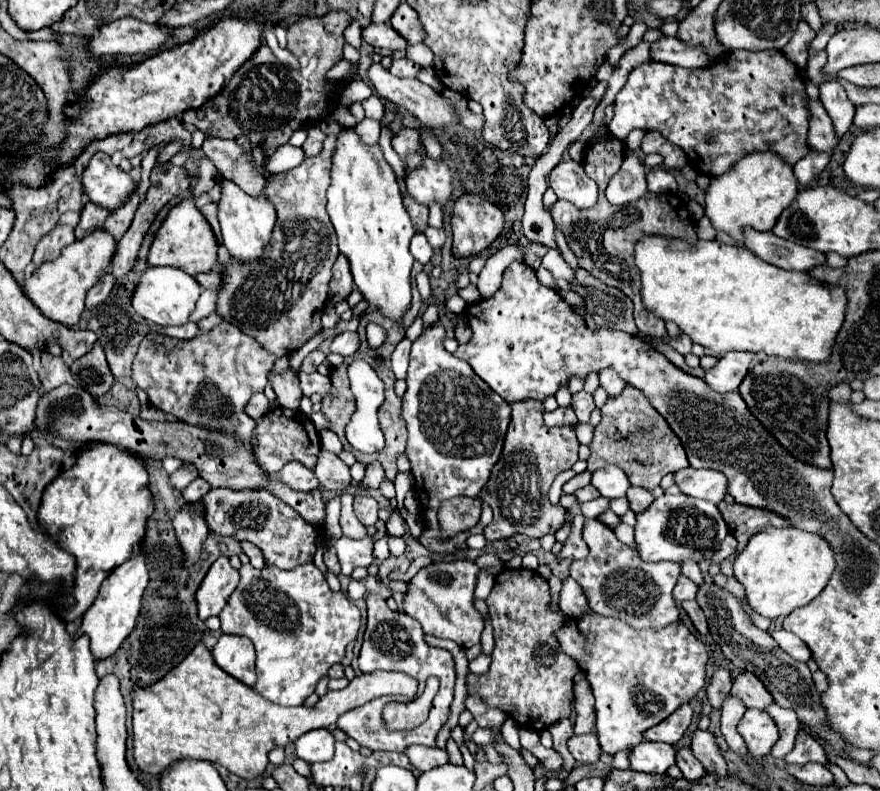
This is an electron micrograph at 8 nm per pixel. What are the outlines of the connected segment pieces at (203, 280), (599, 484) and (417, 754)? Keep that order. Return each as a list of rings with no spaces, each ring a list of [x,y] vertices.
[[[209,271],[195,277],[201,287],[205,289],[219,289],[223,285],[223,271]]]
[[[603,467],[603,469],[595,471],[591,483],[599,489],[599,493],[603,497],[609,497],[609,499],[625,497],[627,489],[631,487],[625,471],[619,467]]]
[[[411,745],[405,749],[405,755],[409,757],[415,771],[427,771],[437,765],[447,763],[447,751],[439,747],[423,747],[423,745]]]

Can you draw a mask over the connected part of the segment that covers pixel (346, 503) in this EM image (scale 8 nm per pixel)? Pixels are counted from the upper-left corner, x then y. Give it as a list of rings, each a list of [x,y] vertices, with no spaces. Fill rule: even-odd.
[[[349,493],[341,495],[341,521],[339,523],[345,537],[351,537],[351,539],[367,537],[367,529],[359,523],[359,519],[353,513],[353,495]]]

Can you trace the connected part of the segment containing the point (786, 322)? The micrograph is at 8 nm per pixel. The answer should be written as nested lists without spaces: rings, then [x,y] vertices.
[[[745,227],[743,237],[747,247],[725,245],[715,239],[687,243],[683,239],[667,239],[663,235],[645,235],[639,239],[635,245],[635,265],[641,271],[641,297],[647,311],[663,321],[673,321],[679,325],[679,329],[689,335],[693,343],[707,347],[715,357],[729,351],[765,351],[767,355],[787,359],[827,361],[831,355],[831,343],[843,325],[843,311],[847,305],[845,291],[841,287],[815,283],[807,273],[793,273],[823,265],[825,255],[781,239],[771,231]]]

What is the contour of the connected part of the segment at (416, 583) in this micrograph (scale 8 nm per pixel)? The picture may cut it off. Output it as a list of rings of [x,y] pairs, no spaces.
[[[469,559],[455,561],[437,561],[419,569],[417,575],[407,583],[407,591],[403,597],[403,611],[417,619],[427,635],[439,639],[451,639],[463,649],[479,643],[483,633],[483,617],[473,605],[473,589],[479,567]]]

